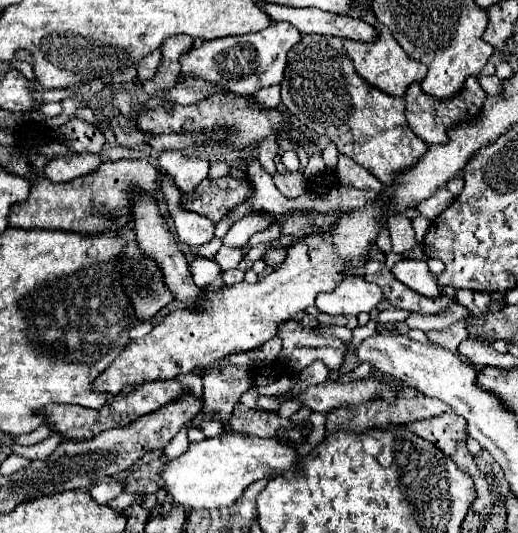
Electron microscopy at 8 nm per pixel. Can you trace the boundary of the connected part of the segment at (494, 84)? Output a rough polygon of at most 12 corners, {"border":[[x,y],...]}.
{"border":[[479,75],[479,85],[487,95],[501,93],[497,75]]}

